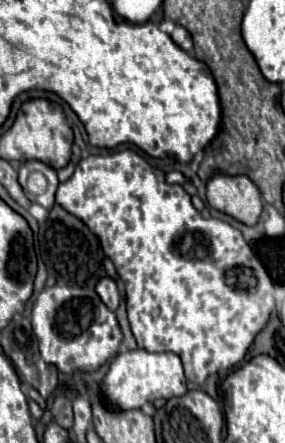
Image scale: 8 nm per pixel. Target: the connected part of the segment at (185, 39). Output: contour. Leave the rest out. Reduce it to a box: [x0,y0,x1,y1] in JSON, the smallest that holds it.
[171,25,193,53]

